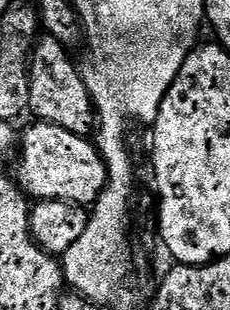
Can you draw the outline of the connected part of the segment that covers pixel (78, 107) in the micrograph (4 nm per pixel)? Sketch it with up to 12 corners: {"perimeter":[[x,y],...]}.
{"perimeter":[[57,36],[30,57],[29,111],[86,136],[94,99]]}

